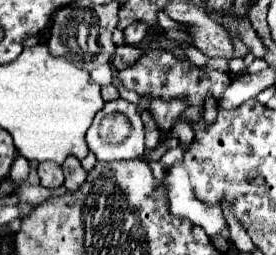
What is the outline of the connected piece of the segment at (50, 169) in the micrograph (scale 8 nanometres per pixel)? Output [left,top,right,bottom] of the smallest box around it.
[37,162,63,188]

